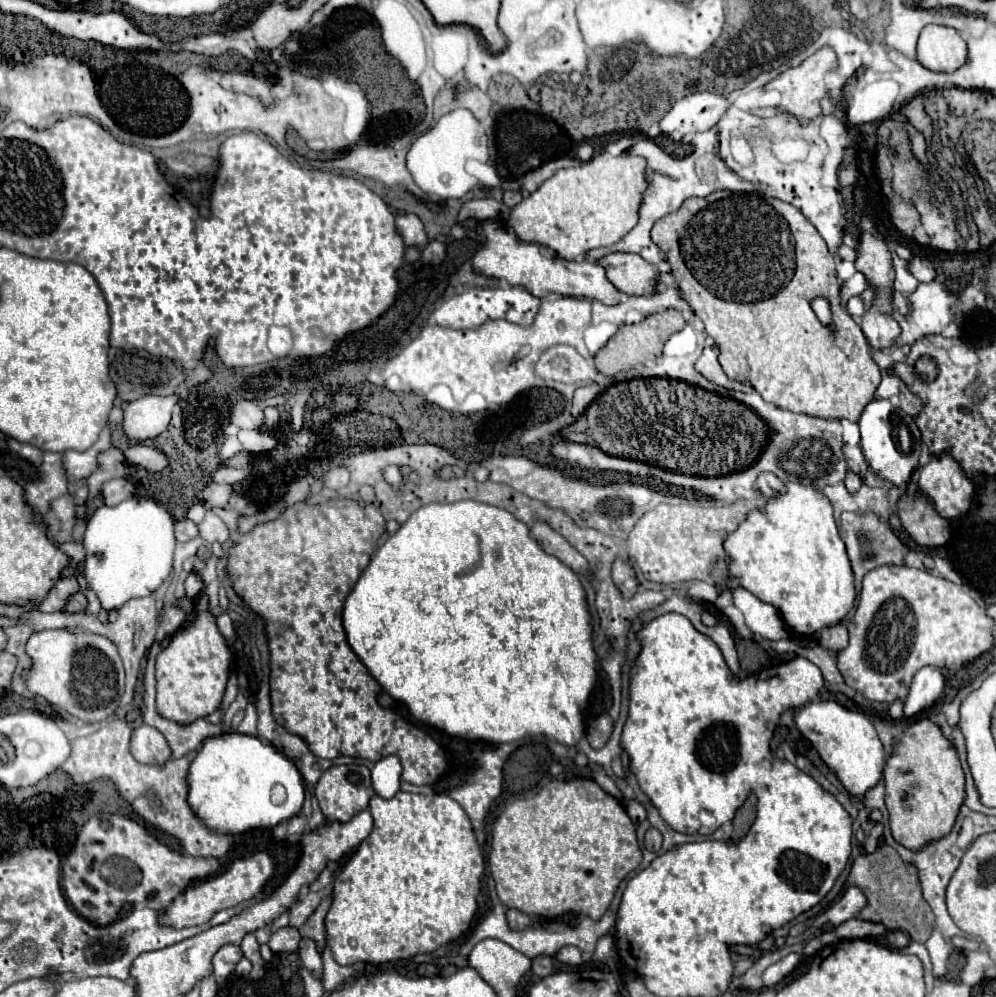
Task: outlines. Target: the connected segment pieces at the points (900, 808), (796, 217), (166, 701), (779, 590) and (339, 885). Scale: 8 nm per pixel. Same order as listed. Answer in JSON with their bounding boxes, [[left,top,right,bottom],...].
[[885,718,965,850],[651,190,881,420],[157,594,233,726],[725,482,855,634],[325,792,485,966]]

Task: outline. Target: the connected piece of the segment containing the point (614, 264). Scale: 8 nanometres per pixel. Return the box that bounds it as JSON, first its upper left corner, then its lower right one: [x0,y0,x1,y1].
[599,254,659,296]

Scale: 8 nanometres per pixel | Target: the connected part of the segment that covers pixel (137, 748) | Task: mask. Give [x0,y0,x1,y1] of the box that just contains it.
[131,724,171,766]

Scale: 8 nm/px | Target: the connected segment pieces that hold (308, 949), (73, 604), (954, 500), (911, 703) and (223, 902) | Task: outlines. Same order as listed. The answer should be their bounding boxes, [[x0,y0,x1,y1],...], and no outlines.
[[298,939,324,979],[65,592,87,612],[917,452,973,520],[905,666,945,718],[161,852,275,928]]

